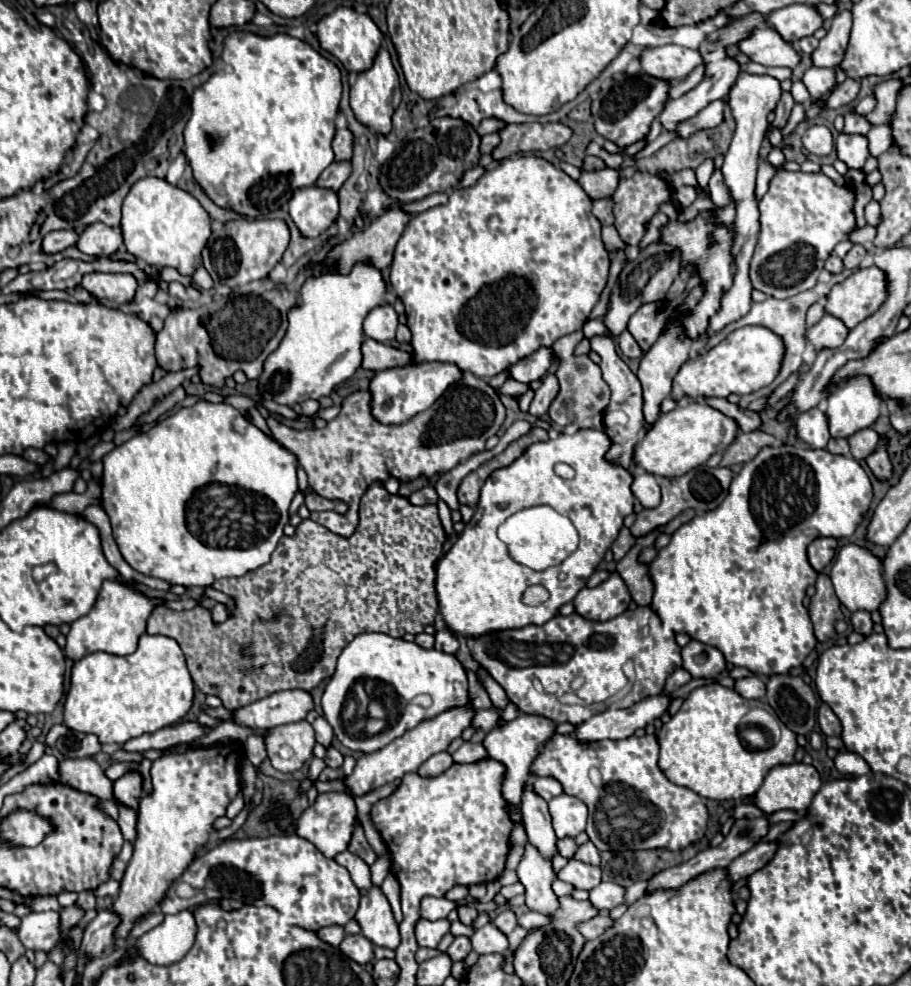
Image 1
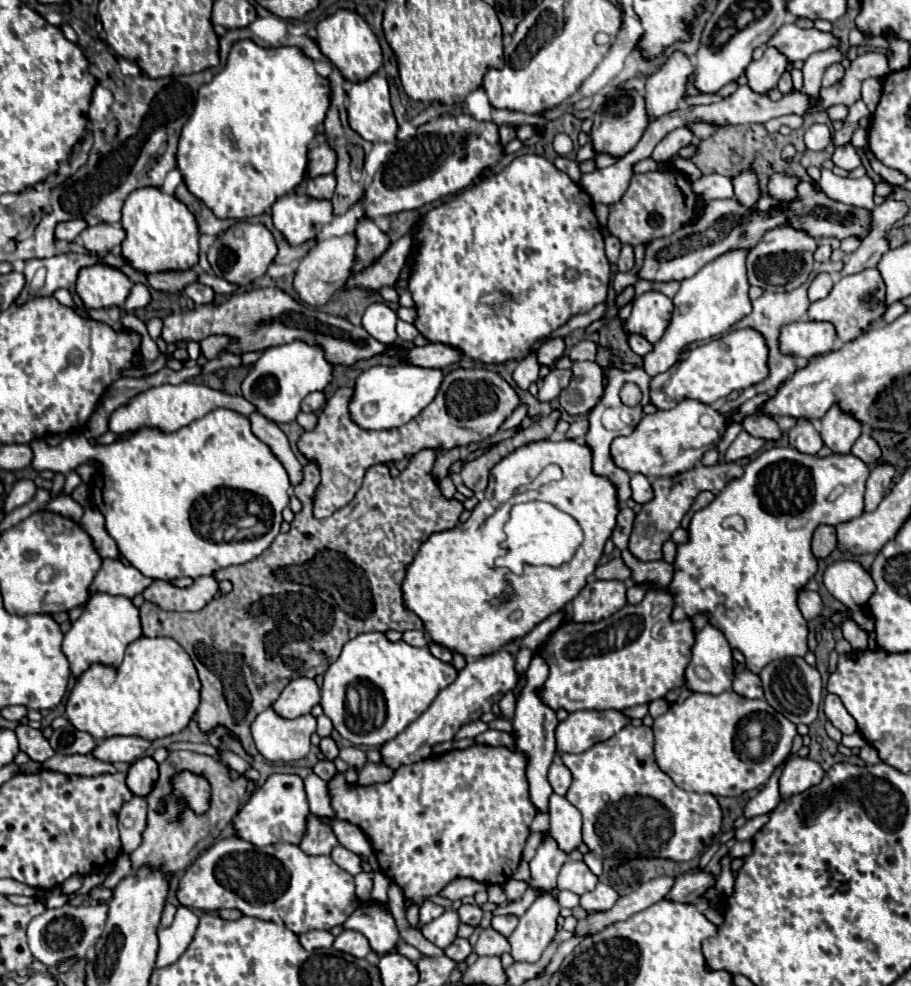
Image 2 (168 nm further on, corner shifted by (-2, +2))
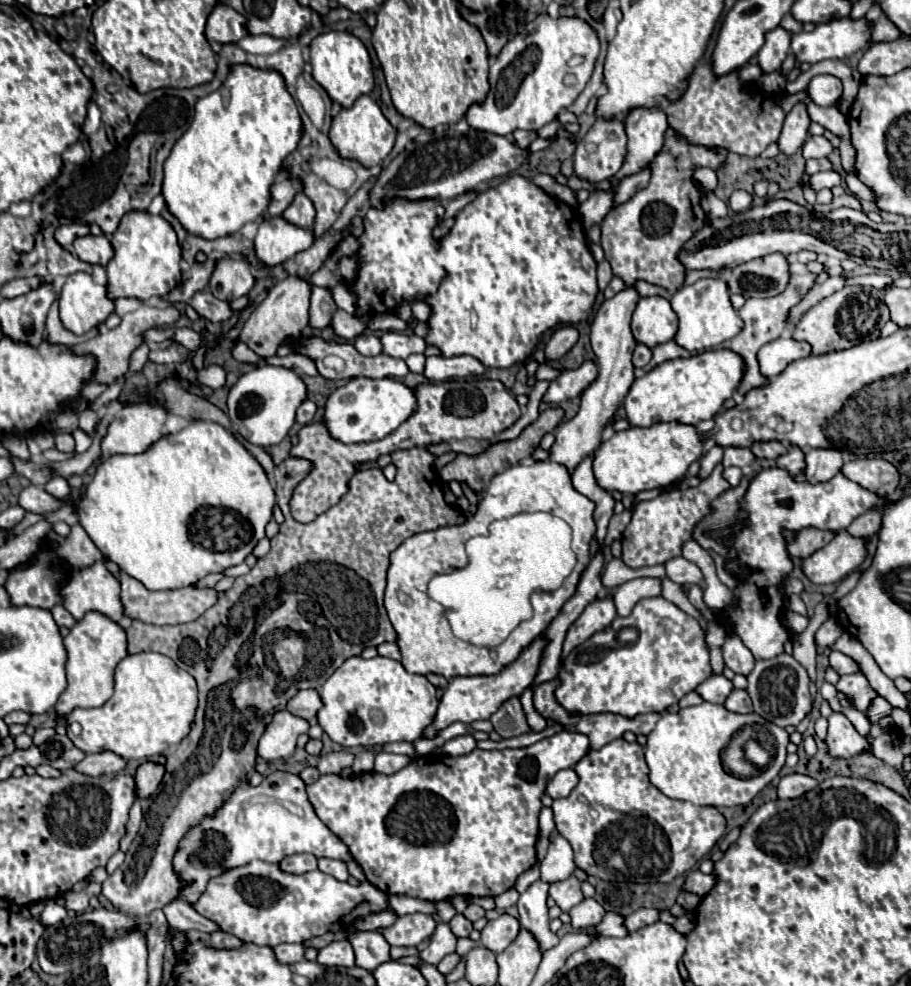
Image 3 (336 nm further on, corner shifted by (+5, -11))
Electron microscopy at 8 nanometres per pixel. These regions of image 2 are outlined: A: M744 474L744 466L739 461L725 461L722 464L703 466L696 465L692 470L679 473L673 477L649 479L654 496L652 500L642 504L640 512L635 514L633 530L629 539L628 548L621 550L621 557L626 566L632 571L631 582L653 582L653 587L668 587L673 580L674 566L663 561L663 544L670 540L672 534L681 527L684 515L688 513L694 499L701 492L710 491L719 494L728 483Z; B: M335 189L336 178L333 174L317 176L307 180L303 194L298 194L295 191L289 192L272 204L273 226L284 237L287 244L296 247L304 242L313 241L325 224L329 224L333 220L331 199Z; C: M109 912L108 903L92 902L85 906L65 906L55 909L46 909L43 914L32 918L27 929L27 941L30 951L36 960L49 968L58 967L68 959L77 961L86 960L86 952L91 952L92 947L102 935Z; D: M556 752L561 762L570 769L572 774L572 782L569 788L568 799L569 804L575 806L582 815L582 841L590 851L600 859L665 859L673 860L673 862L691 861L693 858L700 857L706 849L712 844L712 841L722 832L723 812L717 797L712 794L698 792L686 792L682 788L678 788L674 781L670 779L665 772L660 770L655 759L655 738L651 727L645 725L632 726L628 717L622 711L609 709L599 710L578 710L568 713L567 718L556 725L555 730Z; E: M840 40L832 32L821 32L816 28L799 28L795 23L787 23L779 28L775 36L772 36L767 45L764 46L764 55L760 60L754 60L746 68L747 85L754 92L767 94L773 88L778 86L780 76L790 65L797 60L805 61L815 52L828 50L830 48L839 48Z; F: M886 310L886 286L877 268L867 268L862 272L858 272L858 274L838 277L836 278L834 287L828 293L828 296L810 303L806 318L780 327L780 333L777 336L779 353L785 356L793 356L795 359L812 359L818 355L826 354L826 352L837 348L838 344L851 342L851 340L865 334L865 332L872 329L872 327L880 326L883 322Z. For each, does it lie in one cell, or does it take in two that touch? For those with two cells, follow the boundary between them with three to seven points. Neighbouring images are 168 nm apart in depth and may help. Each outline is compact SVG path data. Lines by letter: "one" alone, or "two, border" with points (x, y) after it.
A: two, border (627, 548), (641, 561), (662, 560)
B: two, border (304, 192), (315, 199), (330, 200)
C: one
D: two, border (629, 722), (607, 739), (598, 741), (583, 751), (577, 753), (565, 752), (558, 756)
E: two, border (767, 45), (770, 44), (777, 47), (790, 64)
F: two, border (806, 317), (808, 320), (827, 321), (833, 328), (838, 343)

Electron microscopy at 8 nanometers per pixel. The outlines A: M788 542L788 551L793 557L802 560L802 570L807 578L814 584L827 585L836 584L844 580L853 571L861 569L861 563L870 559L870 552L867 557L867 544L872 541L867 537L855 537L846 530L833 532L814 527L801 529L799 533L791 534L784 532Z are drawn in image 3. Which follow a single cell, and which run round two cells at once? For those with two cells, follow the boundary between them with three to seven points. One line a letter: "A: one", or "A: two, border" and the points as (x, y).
A: two, border (836, 532), (831, 540), (802, 560)

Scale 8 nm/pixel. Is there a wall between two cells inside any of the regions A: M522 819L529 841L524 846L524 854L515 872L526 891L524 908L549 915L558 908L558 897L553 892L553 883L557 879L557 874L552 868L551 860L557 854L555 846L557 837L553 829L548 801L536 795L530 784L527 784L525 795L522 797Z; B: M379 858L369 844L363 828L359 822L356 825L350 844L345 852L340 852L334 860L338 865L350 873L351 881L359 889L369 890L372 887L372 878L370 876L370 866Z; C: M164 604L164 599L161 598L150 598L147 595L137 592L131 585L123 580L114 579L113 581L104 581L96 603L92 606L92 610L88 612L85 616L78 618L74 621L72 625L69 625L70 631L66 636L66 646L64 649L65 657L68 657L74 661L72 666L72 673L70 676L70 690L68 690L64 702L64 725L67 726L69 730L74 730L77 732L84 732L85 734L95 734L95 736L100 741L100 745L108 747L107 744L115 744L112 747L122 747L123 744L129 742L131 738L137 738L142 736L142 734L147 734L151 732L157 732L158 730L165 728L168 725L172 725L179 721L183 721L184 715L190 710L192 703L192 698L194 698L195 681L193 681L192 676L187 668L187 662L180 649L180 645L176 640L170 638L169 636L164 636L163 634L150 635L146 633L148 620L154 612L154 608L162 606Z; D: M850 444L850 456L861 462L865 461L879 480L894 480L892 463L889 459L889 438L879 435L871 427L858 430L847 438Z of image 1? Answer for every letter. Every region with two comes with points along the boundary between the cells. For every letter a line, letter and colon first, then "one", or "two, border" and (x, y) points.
A: two, border (529, 840), (544, 856), (550, 859)
B: two, border (346, 849), (359, 855), (370, 865)
C: two, border (145, 633), (139, 637), (131, 653), (116, 655), (96, 651), (74, 661)
D: two, border (881, 435), (874, 449), (865, 460)

